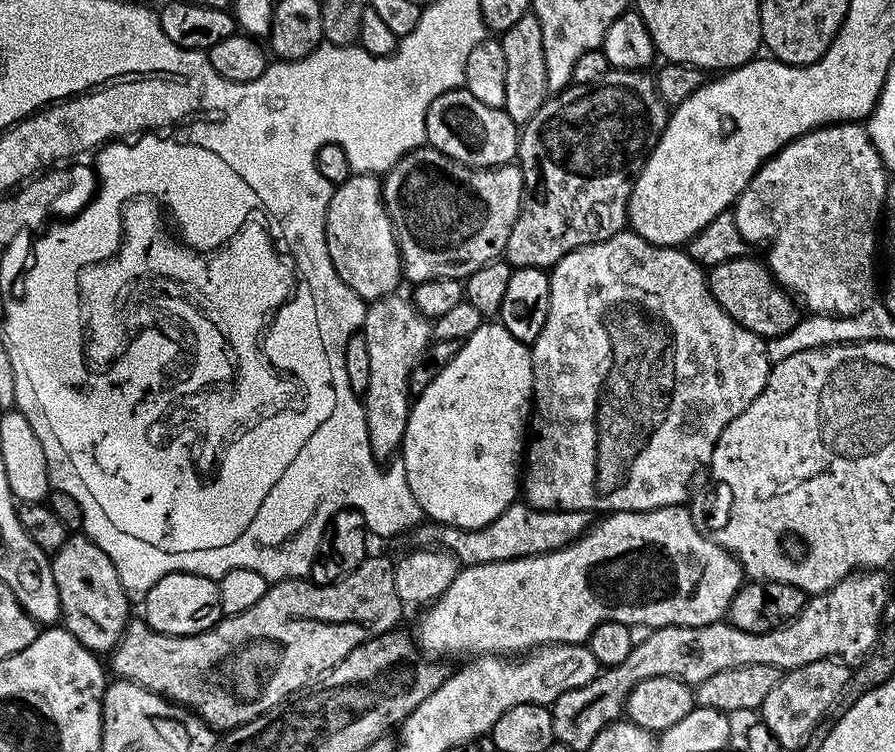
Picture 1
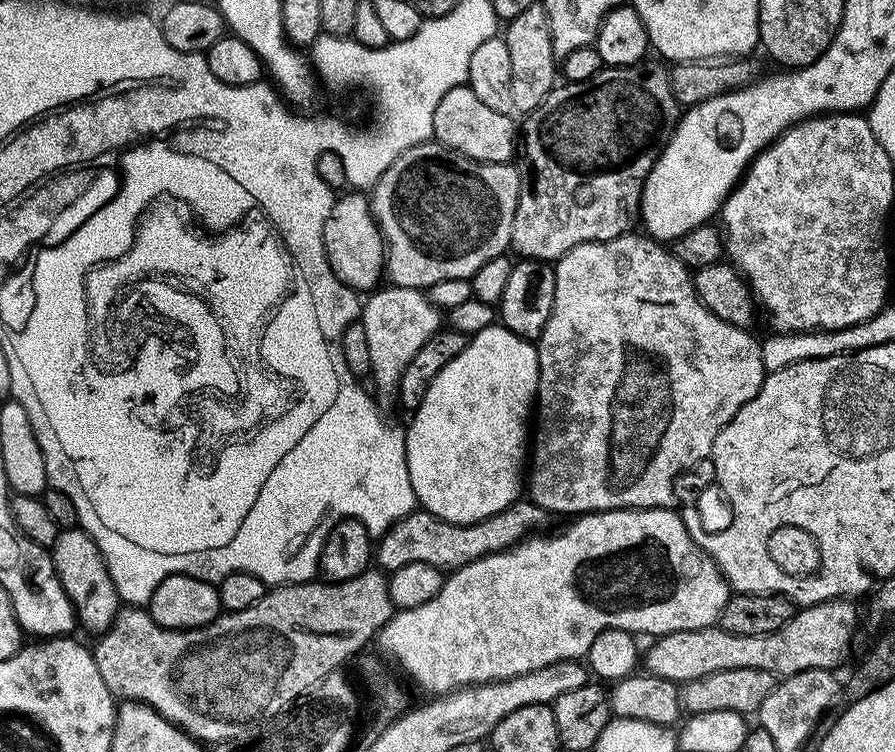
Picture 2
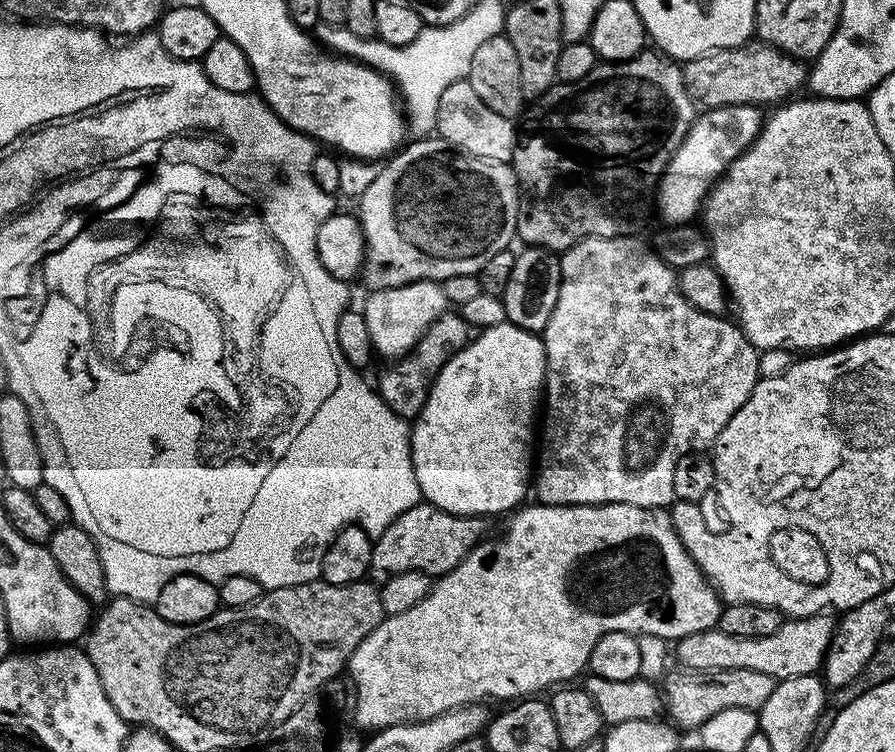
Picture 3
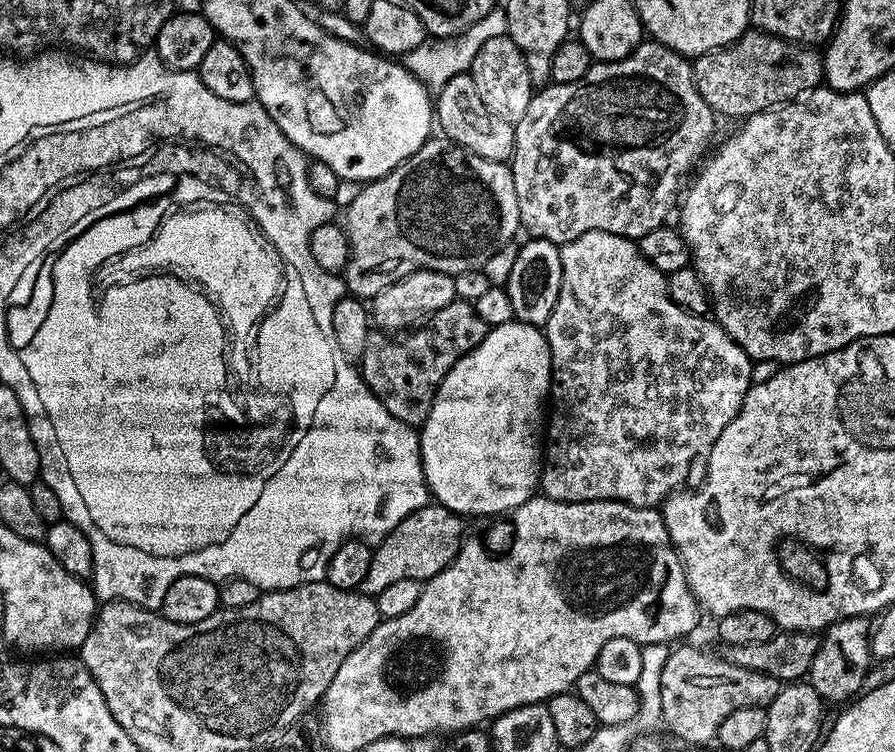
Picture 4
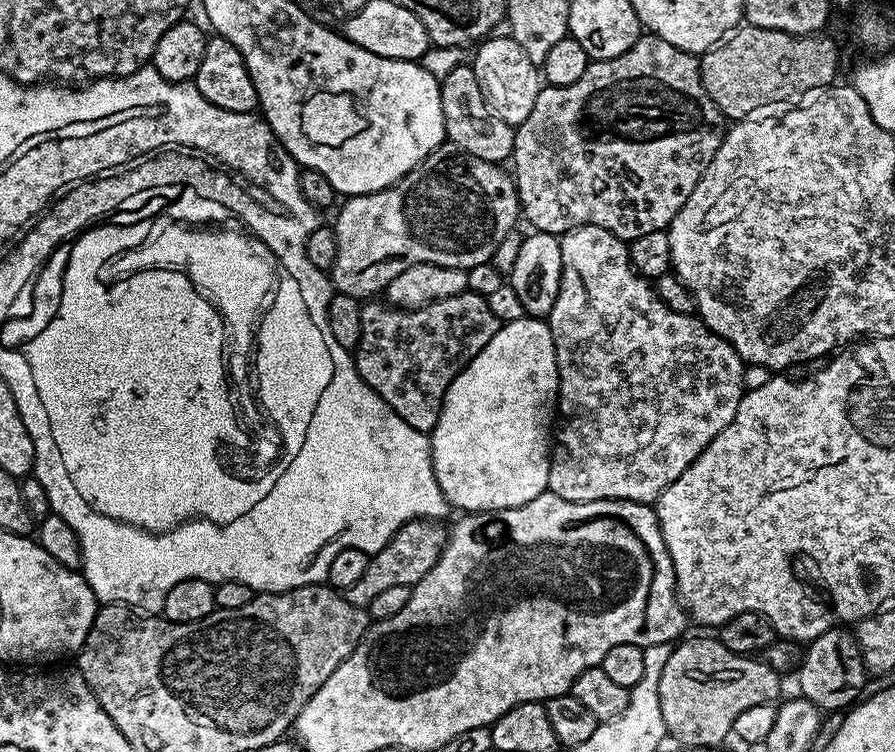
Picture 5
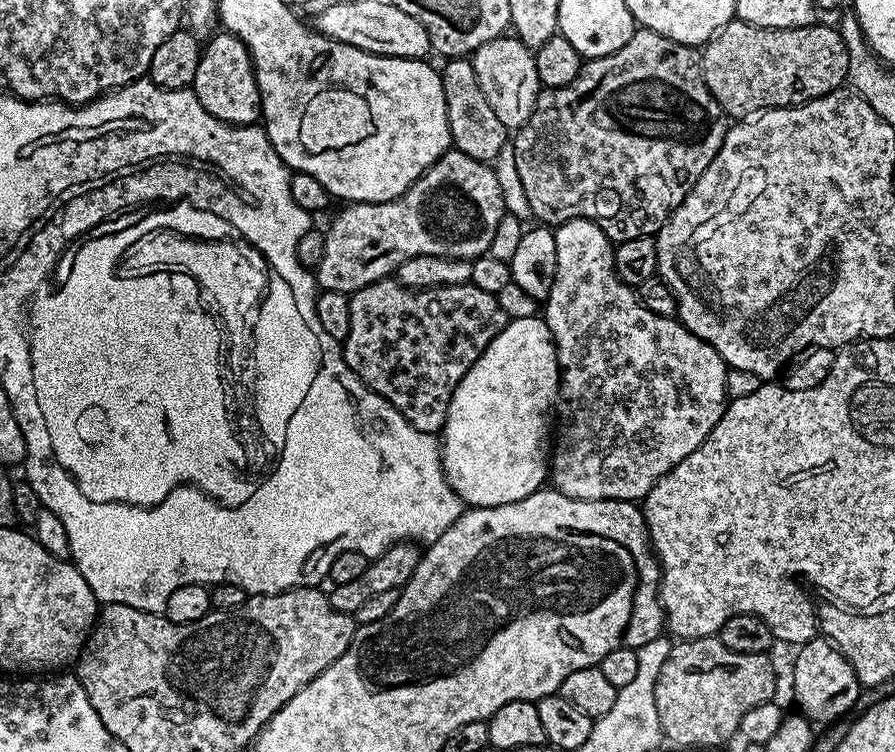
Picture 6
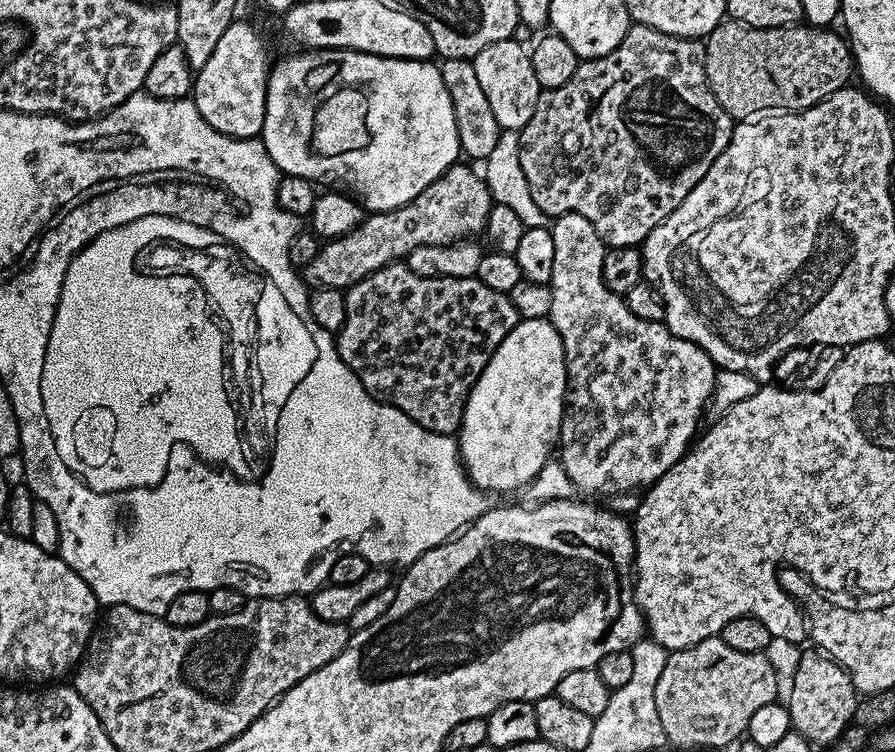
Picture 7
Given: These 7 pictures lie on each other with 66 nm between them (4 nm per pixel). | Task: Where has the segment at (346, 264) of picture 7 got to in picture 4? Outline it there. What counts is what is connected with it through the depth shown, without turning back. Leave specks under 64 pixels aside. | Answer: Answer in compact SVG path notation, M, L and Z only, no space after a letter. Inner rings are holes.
M443 134L433 135L410 158L406 158L406 162L402 162L394 170L390 170L390 174L365 183L361 187L364 189L349 202L348 217L342 220L348 237L348 265L344 267L342 279L345 289L351 295L357 298L377 296L382 290L386 290L386 286L390 286L394 282L406 278L406 274L417 272L423 268L449 274L474 270L475 268L483 269L486 258L490 258L490 254L497 252L503 244L511 244L517 239L515 237L516 232L519 233L521 231L520 215L518 214L518 194L514 194L514 178L512 177L511 167L507 163L499 160L487 160L473 152L461 151L459 153L460 157L456 160L456 164L460 168L452 168L451 158L444 156L447 154L448 148L450 149L450 141L447 136Z

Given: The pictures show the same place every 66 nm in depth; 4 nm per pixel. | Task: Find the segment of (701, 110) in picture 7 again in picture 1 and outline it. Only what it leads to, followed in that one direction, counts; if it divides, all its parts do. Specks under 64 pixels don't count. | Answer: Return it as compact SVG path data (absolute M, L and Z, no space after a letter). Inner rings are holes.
M610 70L597 84L572 84L565 88L563 92L549 95L543 106L538 110L538 114L534 114L534 118L530 118L528 123L523 125L518 136L518 167L524 172L526 192L530 199L520 209L508 239L506 260L507 263L512 265L513 269L543 268L550 270L563 256L570 254L574 249L609 240L614 234L625 231L628 224L628 200L632 197L632 185L644 168L646 153L654 150L654 146L660 140L660 135L666 130L670 115L669 105L660 99L660 93L656 90L655 79L648 75L649 73L644 70L638 72Z

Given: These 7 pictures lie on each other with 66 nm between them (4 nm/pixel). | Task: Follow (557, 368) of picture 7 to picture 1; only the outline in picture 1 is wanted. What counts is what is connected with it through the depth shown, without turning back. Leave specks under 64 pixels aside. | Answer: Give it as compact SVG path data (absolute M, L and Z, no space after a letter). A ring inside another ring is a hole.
M485 322L480 325L478 330L474 330L474 334L470 334L468 339L460 344L460 353L451 357L445 364L448 365L421 390L420 397L417 400L415 397L411 401L408 410L408 425L402 445L402 456L404 452L402 476L408 482L408 489L412 491L416 501L420 503L421 513L429 521L447 524L454 528L481 528L494 522L494 518L498 518L498 514L502 514L502 510L506 510L506 506L510 506L518 496L518 465L521 463L522 453L526 448L526 421L529 419L530 405L533 403L532 354L529 345L514 338L514 334L510 334L510 330L506 330L503 324Z

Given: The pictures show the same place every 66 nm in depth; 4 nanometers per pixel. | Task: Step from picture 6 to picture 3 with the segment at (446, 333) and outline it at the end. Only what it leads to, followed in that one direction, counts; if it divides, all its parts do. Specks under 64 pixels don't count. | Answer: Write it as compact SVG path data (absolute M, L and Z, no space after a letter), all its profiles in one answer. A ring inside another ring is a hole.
M449 310L439 316L405 356L393 359L389 368L381 370L380 387L378 386L381 400L395 416L401 416L405 422L415 421L426 406L426 398L442 366L446 366L446 362L450 362L450 358L461 352L472 339L474 329L466 322L466 318L460 316L459 311Z

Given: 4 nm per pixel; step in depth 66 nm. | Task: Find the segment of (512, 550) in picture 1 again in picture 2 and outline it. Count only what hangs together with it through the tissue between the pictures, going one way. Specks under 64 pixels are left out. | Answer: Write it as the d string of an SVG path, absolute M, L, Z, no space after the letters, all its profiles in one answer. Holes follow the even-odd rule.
M518 498L506 510L473 524L451 524L437 516L431 516L429 512L413 510L379 537L374 548L374 564L377 569L391 574L402 566L422 562L451 574L478 558L495 552L505 552L513 544L519 544L529 533L539 533L543 529L540 527L547 520L550 520L549 513L528 498Z

